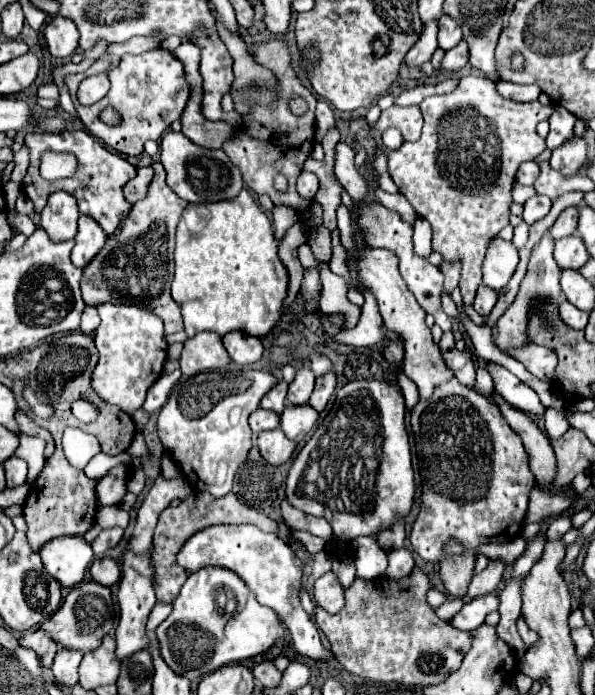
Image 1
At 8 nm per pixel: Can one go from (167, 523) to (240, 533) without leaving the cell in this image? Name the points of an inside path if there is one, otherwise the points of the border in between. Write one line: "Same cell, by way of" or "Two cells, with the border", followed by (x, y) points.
Two cells, with the border (177, 553), (177, 551), (180, 551), (181, 545), (187, 542), (190, 536), (208, 526), (218, 524), (255, 524), (258, 528), (268, 533)

